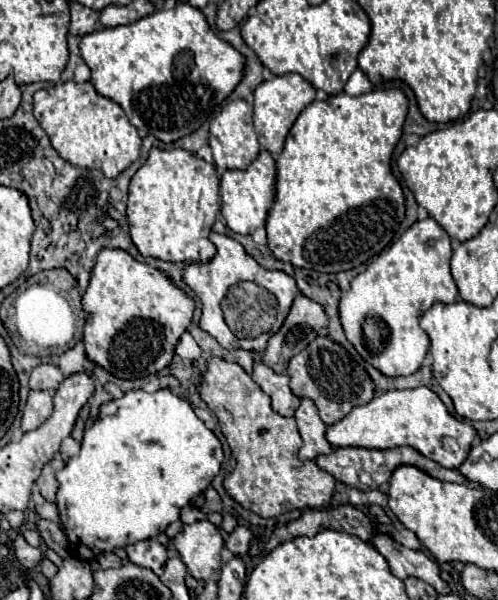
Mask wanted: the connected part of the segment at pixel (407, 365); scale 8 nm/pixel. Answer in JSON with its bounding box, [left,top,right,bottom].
[339,218,457,378]

